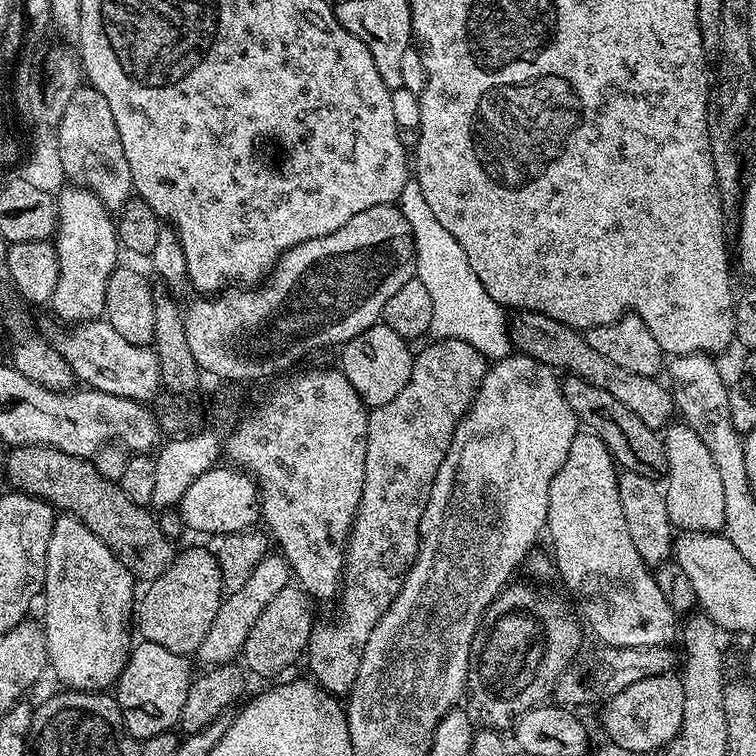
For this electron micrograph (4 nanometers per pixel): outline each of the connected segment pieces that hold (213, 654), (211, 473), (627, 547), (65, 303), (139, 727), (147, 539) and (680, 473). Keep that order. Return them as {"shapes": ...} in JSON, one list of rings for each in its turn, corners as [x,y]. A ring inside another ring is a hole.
{"shapes":[[[[283,555],[264,556],[262,562],[258,562],[254,574],[250,574],[249,580],[238,590],[227,593],[220,601],[218,615],[215,616],[210,631],[206,633],[206,638],[202,638],[202,646],[198,646],[195,653],[204,666],[233,663],[243,653],[246,638],[250,638],[250,630],[254,630],[254,622],[258,622],[262,610],[266,610],[266,606],[270,606],[270,602],[274,602],[274,597],[283,588],[289,587],[292,579],[292,569],[289,568]]],[[[217,466],[206,470],[182,494],[178,511],[189,533],[205,532],[208,536],[223,538],[235,532],[247,532],[257,527],[260,515],[260,490],[256,481],[235,467]],[[257,520],[257,524],[256,524]]],[[[578,434],[562,470],[550,482],[546,536],[552,539],[555,571],[560,571],[583,623],[590,632],[592,627],[601,645],[662,648],[677,639],[678,614],[658,590],[653,569],[634,550],[618,502],[618,465],[597,436]]],[[[67,186],[55,197],[56,235],[58,254],[58,286],[50,301],[50,309],[68,326],[84,323],[105,315],[106,286],[110,274],[118,266],[122,247],[117,236],[117,221],[113,213],[92,192],[79,186]]],[[[140,640],[128,653],[128,661],[114,685],[124,724],[132,736],[145,740],[175,729],[194,679],[189,657],[179,656],[149,640]]],[[[22,444],[9,452],[12,453],[4,464],[12,483],[9,485],[39,500],[47,500],[61,513],[77,516],[137,581],[157,580],[172,565],[177,549],[173,541],[162,534],[157,517],[145,505],[130,502],[117,481],[102,478],[91,459],[62,454],[62,450],[47,448],[44,444]]],[[[685,422],[676,423],[669,423],[662,432],[668,459],[668,484],[663,485],[666,514],[670,514],[673,529],[680,532],[720,532],[726,518],[725,492],[714,458],[691,426]]]]}

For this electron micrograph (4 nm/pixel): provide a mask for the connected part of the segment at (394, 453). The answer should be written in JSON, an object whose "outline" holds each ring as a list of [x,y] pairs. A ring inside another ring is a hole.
{"outline":[[[437,340],[429,343],[429,348],[415,353],[412,362],[410,382],[402,386],[400,393],[386,406],[378,406],[368,413],[368,433],[366,434],[366,470],[362,482],[362,498],[358,502],[356,517],[352,523],[352,532],[344,549],[344,578],[342,591],[338,596],[340,617],[336,624],[313,623],[312,633],[308,639],[306,661],[311,679],[319,684],[325,692],[334,697],[344,698],[351,693],[356,675],[360,669],[362,650],[384,611],[400,593],[406,574],[416,561],[420,545],[420,514],[428,499],[438,466],[450,446],[456,424],[468,413],[476,389],[480,387],[490,364],[484,355],[470,342],[461,340]]]}

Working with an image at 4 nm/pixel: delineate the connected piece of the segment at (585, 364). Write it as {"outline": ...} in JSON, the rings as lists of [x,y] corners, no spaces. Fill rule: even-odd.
{"outline":[[[517,311],[513,316],[516,317],[513,320],[511,317],[510,331],[515,351],[519,355],[534,358],[547,368],[559,370],[561,373],[564,371],[568,376],[577,376],[606,390],[606,394],[618,398],[618,402],[622,402],[626,410],[634,410],[634,414],[638,414],[638,418],[642,418],[646,426],[660,430],[673,419],[673,394],[665,385],[663,388],[659,384],[659,379],[642,374],[630,374],[630,370],[602,358],[598,350],[590,347],[588,337],[583,331],[566,326],[554,318],[546,318],[546,314]]]}

